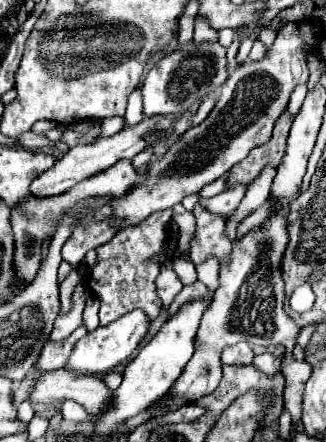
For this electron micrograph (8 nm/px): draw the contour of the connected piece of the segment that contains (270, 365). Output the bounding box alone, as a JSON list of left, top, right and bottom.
[253,353,281,375]

